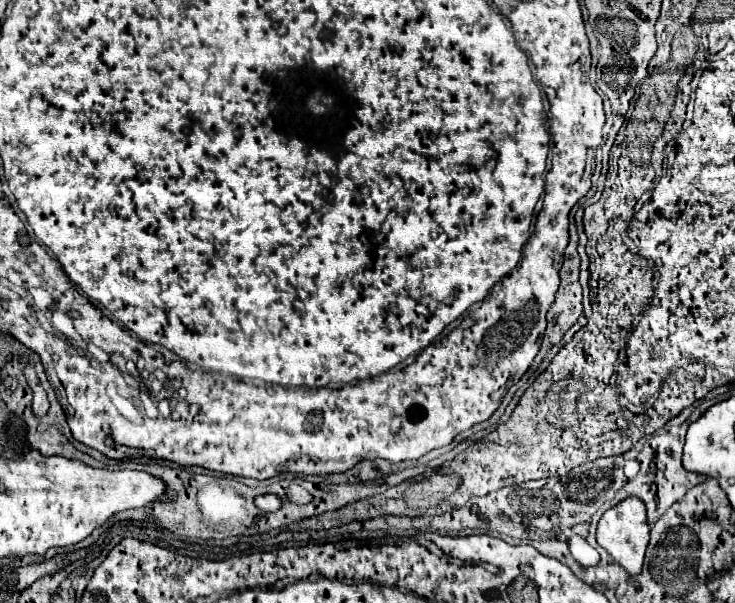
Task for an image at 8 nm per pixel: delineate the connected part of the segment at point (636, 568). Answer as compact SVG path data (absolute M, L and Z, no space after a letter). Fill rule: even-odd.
M625 498L623 502L619 502L615 508L607 510L597 526L597 544L607 550L607 554L619 562L627 574L635 576L641 572L643 566L643 558L645 558L645 548L649 544L649 526L647 526L647 518L645 518L645 504L641 504L641 500L637 498Z

